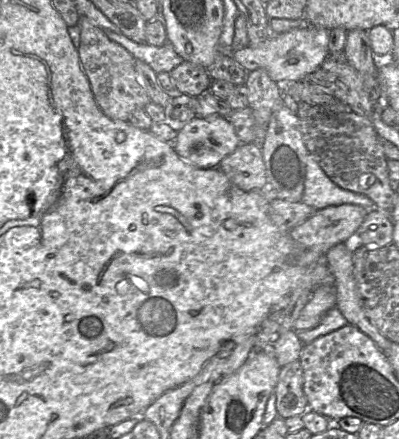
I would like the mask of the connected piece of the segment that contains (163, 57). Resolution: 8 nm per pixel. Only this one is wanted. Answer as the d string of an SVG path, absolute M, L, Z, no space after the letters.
M104 31L110 40L124 47L135 59L148 64L157 74L170 73L184 62L184 59L176 53L168 41L163 46L157 47L148 43L138 44L120 33Z

